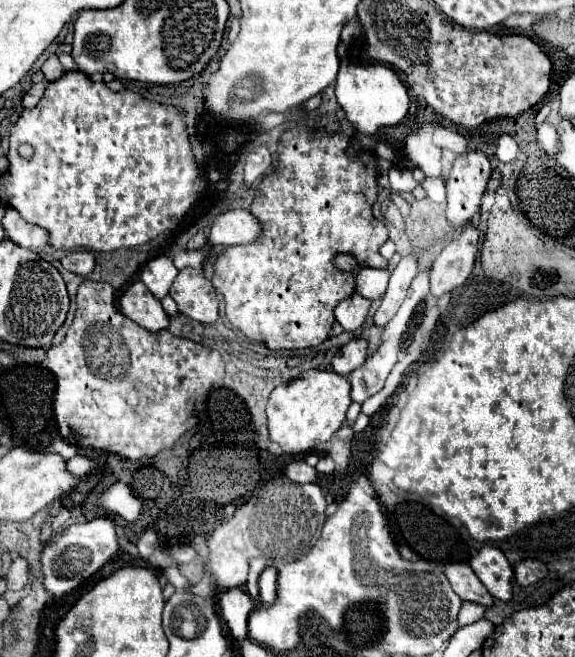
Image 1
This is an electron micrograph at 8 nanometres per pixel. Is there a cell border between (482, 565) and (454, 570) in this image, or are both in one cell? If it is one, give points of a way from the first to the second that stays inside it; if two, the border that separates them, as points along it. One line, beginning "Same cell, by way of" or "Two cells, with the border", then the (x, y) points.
Two cells, with the border (470, 566), (476, 573), (476, 576), (482, 581), (482, 584), (486, 586), (488, 592), (496, 599), (496, 602)

